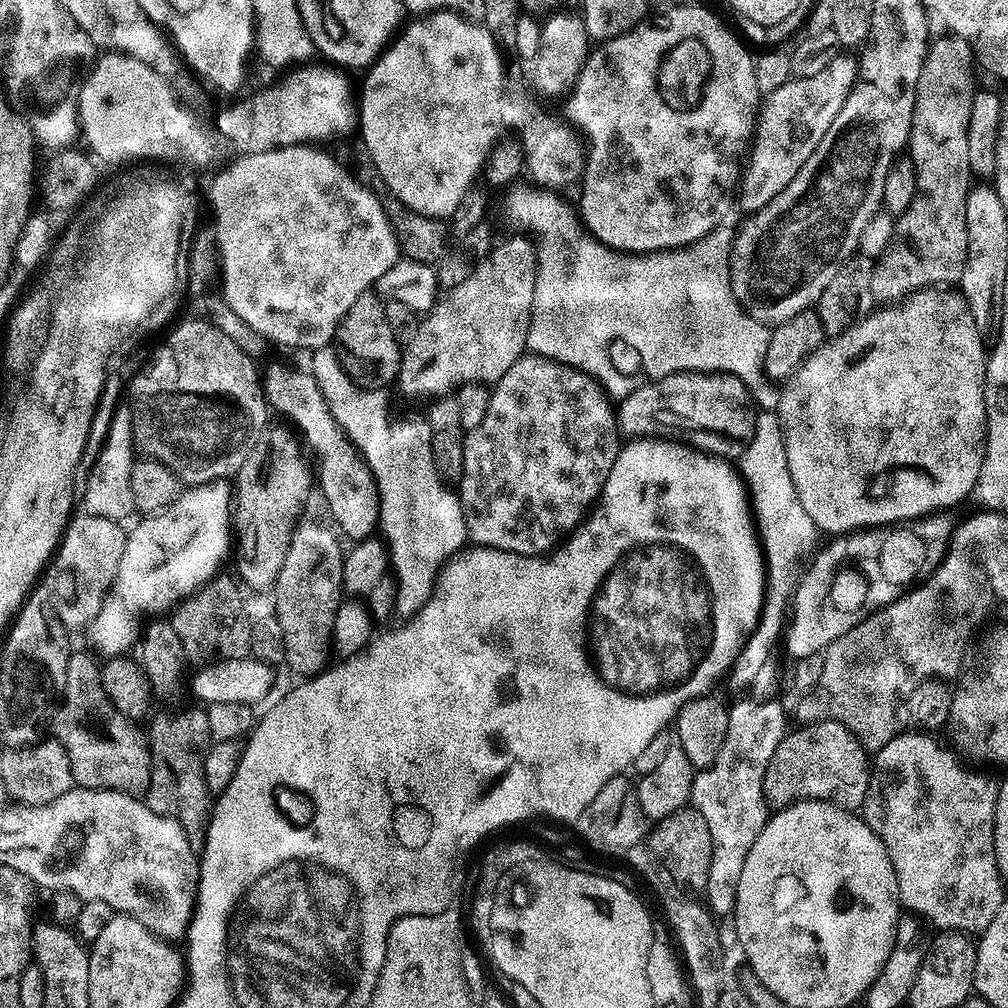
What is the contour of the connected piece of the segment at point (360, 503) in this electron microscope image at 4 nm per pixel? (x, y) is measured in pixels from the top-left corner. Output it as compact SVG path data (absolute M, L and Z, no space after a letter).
M272 364L268 369L266 367L263 369L262 383L271 411L289 416L293 420L291 423L302 434L304 431L308 438L307 447L309 449L312 447L320 459L318 492L324 495L324 500L328 503L328 512L333 520L331 523L341 533L344 531L349 536L349 541L369 539L380 527L380 495L376 480L372 477L363 455L356 451L352 441L345 436L344 430L339 428L332 415L328 413L328 407L314 378L307 371L295 372L292 368Z

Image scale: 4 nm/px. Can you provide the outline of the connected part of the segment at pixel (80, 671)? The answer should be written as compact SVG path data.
M73 651L66 666L64 694L54 712L54 739L66 750L73 781L81 788L109 788L112 792L147 793L150 786L152 751L148 748L145 729L129 716L116 711L100 681L99 663L95 664L84 652Z

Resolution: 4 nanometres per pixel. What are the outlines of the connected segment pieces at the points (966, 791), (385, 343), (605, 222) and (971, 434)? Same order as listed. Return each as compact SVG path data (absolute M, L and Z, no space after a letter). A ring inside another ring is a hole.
M911 730L912 732L901 731L894 738L890 738L890 742L886 742L886 746L882 746L882 750L878 750L871 757L870 771L868 773L868 789L866 790L866 798L862 805L862 815L864 821L870 826L870 830L874 830L874 834L878 834L878 838L882 842L882 846L886 846L886 854L890 858L890 866L894 866L894 878L898 878L898 894L900 895L900 903L909 913L920 915L927 920L927 923L933 924L936 930L951 930L953 932L963 932L965 934L979 934L983 932L986 926L990 926L990 922L994 922L994 914L998 914L998 906L1002 906L1002 902L1006 898L1005 881L1000 879L1000 871L998 870L998 862L994 854L994 814L996 813L996 790L997 785L992 784L984 776L978 776L974 772L967 772L962 765L956 761L955 756L947 752L938 741L935 735L925 734L920 730Z
M375 291L363 292L358 302L354 302L350 310L346 310L346 318L342 318L336 331L335 343L340 344L340 365L352 383L357 384L359 388L387 389L387 384L391 380L393 383L400 374L402 346L394 338L394 333L390 331L390 325L386 322L384 305L385 301Z
M672 8L669 12L664 12L661 16L653 15L651 18L645 19L644 23L633 28L625 36L616 36L603 45L604 56L600 52L593 51L588 57L588 61L584 63L584 68L580 72L578 81L578 93L580 92L580 101L577 102L576 108L572 108L568 112L567 119L586 137L590 147L586 152L586 163L584 165L584 175L582 177L582 185L584 184L584 212L582 208L582 219L584 227L594 238L598 238L598 242L602 242L606 246L610 246L619 252L666 252L669 248L687 248L688 245L698 242L706 234L710 234L710 230L714 230L719 224L725 223L729 218L728 211L734 208L734 201L738 196L738 185L742 179L742 161L747 157L752 143L752 137L756 131L756 117L760 115L760 106L762 103L762 93L758 90L758 84L754 82L754 56L744 49L744 44L711 12L708 8Z
M936 286L925 288L899 301L897 308L900 309L897 312L892 308L895 307L877 307L842 334L825 339L815 352L810 353L800 363L800 369L788 377L780 388L778 415L786 446L786 462L790 466L790 478L794 478L794 490L798 494L798 502L802 502L802 510L810 514L810 522L814 522L814 526L821 533L847 534L865 528L903 524L905 520L919 520L921 516L931 516L941 510L948 510L944 508L952 508L955 504L962 503L976 490L988 437L984 401L985 337L981 336L974 322L974 314L970 314L970 306L956 290L941 290Z

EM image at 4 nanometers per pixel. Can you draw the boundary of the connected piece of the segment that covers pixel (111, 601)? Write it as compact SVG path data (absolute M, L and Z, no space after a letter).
M222 480L213 484L197 484L181 491L176 501L164 511L145 515L141 520L144 521L136 529L128 532L126 550L122 550L122 562L118 562L118 574L112 588L86 629L89 642L104 658L127 653L139 641L142 635L140 619L143 616L160 618L163 612L171 613L177 604L193 596L221 571L220 563L230 556L230 545L234 540L234 492Z

